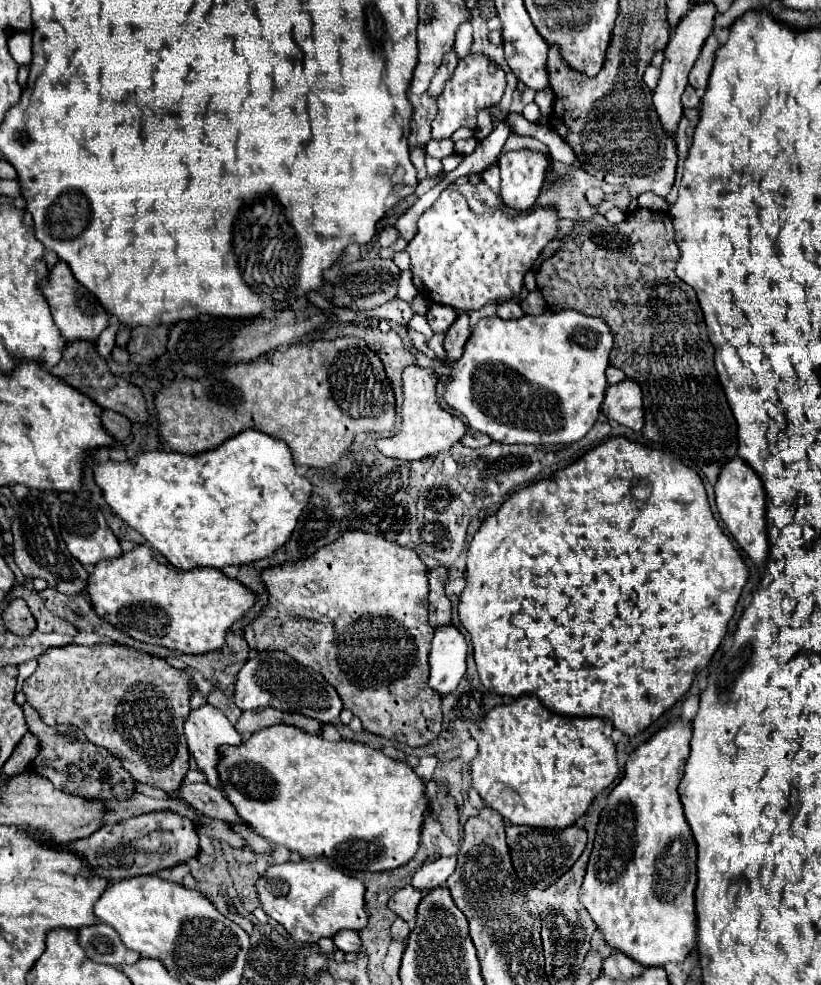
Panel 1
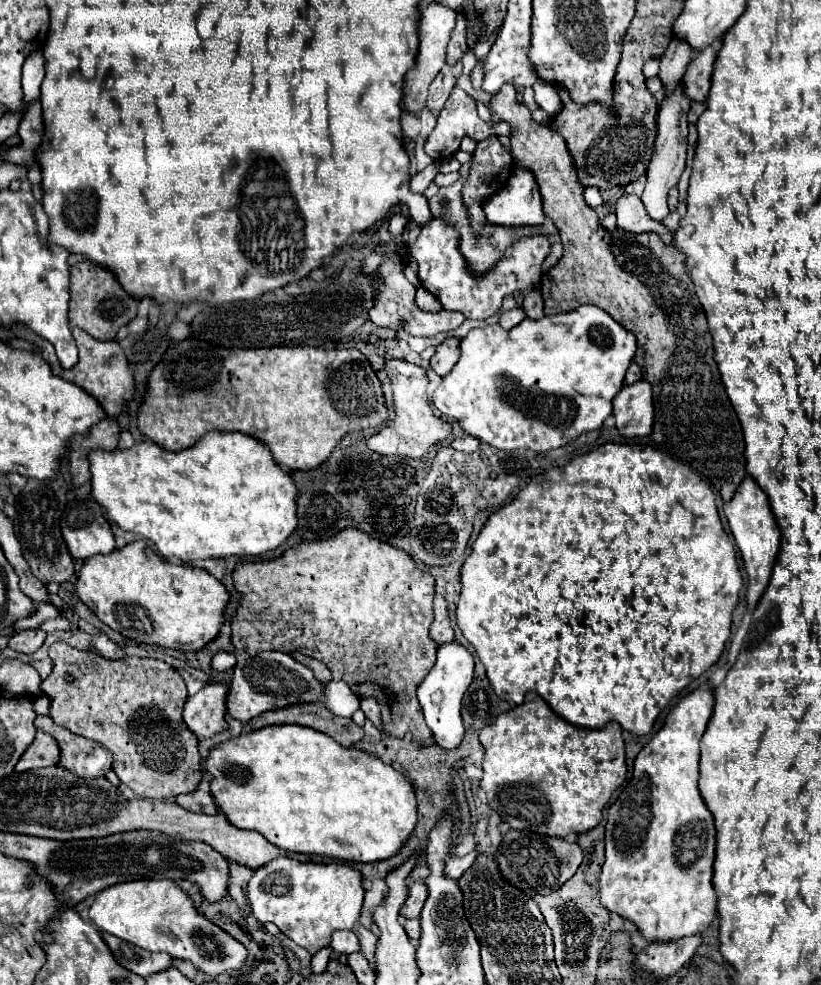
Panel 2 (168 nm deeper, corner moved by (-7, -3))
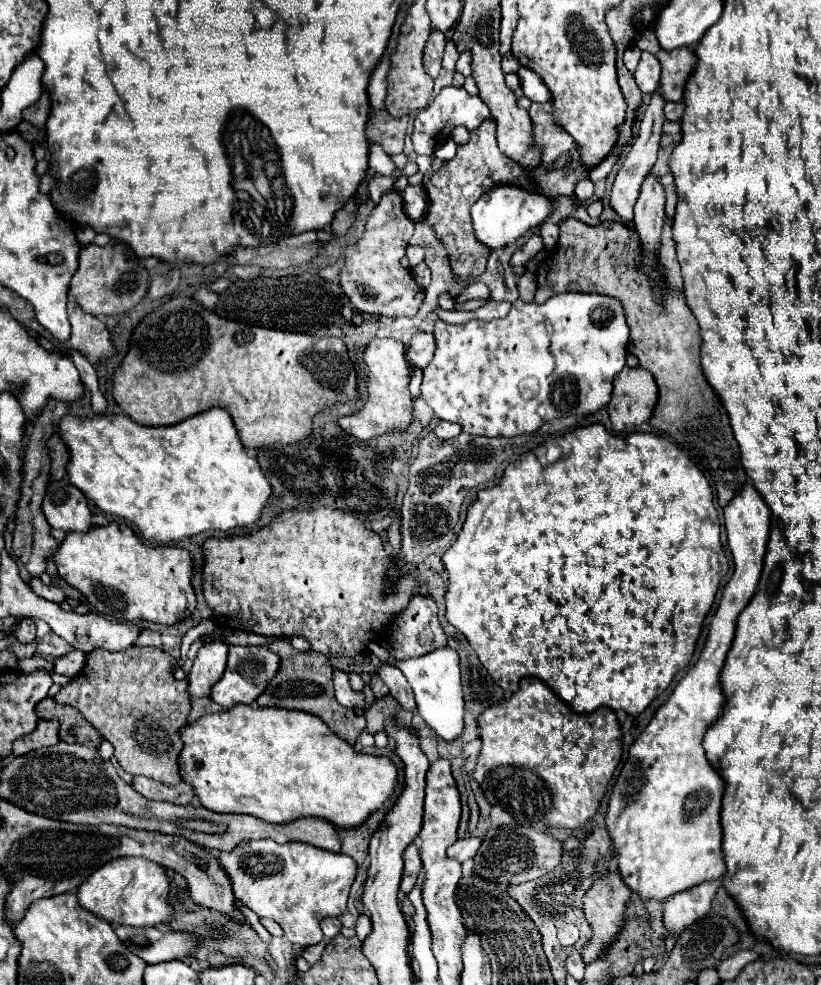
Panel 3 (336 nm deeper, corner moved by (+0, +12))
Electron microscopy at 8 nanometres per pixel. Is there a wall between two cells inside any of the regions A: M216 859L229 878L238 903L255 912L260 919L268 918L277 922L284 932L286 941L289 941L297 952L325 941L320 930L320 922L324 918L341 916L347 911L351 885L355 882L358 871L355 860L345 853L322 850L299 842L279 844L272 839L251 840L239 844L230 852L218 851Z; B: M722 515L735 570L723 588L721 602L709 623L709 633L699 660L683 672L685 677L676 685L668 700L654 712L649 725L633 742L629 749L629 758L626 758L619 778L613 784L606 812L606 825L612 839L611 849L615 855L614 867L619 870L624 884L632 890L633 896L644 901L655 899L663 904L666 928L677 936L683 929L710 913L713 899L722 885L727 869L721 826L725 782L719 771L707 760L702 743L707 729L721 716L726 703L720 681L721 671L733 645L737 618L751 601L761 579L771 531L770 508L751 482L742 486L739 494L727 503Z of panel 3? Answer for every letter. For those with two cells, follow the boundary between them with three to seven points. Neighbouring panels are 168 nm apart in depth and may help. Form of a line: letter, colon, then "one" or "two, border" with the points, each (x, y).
A: one
B: two, border (722, 877), (709, 879), (687, 890), (671, 894), (661, 902)

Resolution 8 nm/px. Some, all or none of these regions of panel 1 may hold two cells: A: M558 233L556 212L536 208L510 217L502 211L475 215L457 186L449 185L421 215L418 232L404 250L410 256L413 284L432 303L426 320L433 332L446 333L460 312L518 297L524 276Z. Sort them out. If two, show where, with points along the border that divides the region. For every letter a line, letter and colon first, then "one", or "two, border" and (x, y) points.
A: two, border (432, 303), (445, 304), (458, 312)

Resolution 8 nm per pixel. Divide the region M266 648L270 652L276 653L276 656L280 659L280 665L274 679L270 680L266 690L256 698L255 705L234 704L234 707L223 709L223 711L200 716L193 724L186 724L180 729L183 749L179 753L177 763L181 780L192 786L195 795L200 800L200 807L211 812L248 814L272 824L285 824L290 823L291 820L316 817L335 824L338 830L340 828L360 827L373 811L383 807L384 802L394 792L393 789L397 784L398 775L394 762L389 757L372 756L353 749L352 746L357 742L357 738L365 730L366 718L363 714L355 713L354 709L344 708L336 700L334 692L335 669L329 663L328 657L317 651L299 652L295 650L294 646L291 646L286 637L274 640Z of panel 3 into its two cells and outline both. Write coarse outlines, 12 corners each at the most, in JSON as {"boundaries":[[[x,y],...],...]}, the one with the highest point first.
{"boundaries":[[[286,637],[266,648],[280,665],[255,706],[317,716],[353,746],[366,718],[344,708],[335,669]],[[300,710],[182,726],[200,807],[360,827],[397,784]]]}

